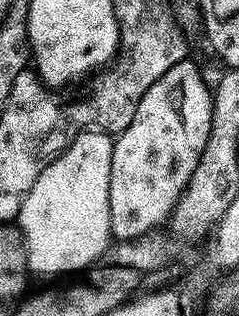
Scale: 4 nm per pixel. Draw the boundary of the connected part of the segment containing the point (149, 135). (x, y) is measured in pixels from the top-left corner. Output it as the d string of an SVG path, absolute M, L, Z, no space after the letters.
M191 59L169 67L169 71L165 71L165 75L161 75L161 79L157 79L157 83L153 83L145 95L141 95L133 123L129 123L129 127L125 127L125 131L114 138L113 163L109 171L109 215L111 235L116 242L132 241L146 233L156 232L160 228L159 224L162 221L164 224L170 218L183 188L189 183L205 151L211 130L212 96L212 90L203 82L202 75L195 70Z

